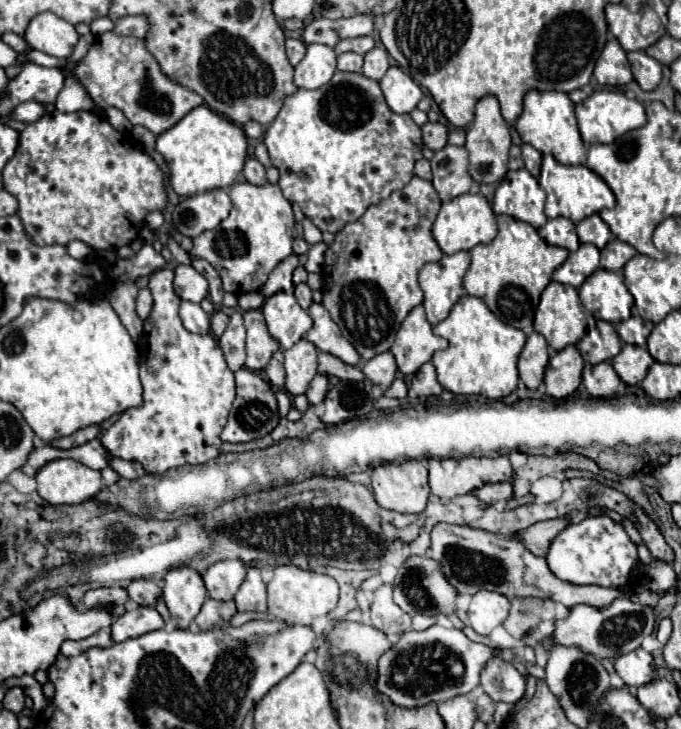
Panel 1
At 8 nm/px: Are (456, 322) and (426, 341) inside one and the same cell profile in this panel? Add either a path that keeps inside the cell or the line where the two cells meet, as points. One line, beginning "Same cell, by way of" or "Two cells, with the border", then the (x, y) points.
Two cells, with the border (431, 361), (432, 356), (437, 351), (445, 350), (446, 348), (448, 348), (449, 344), (449, 342), (445, 338), (436, 336), (432, 332), (433, 327)

